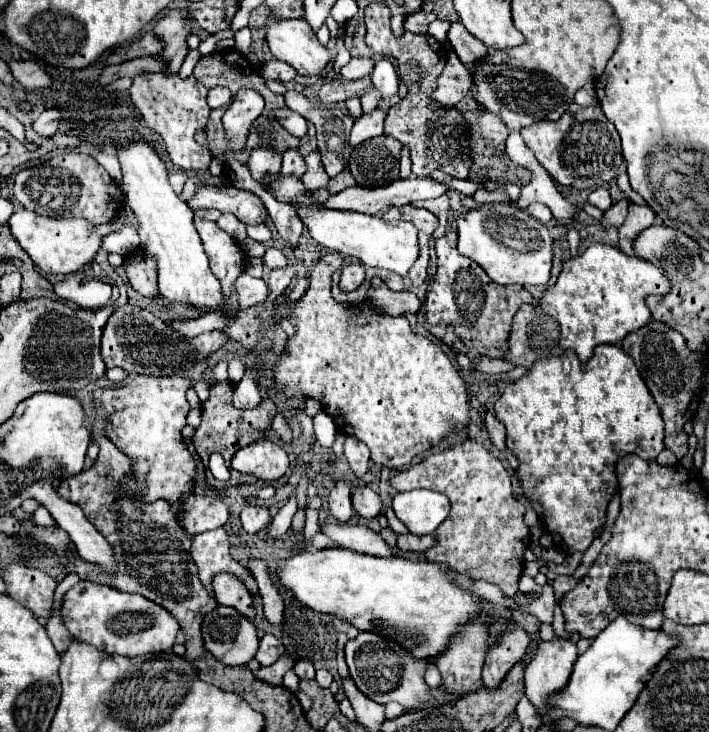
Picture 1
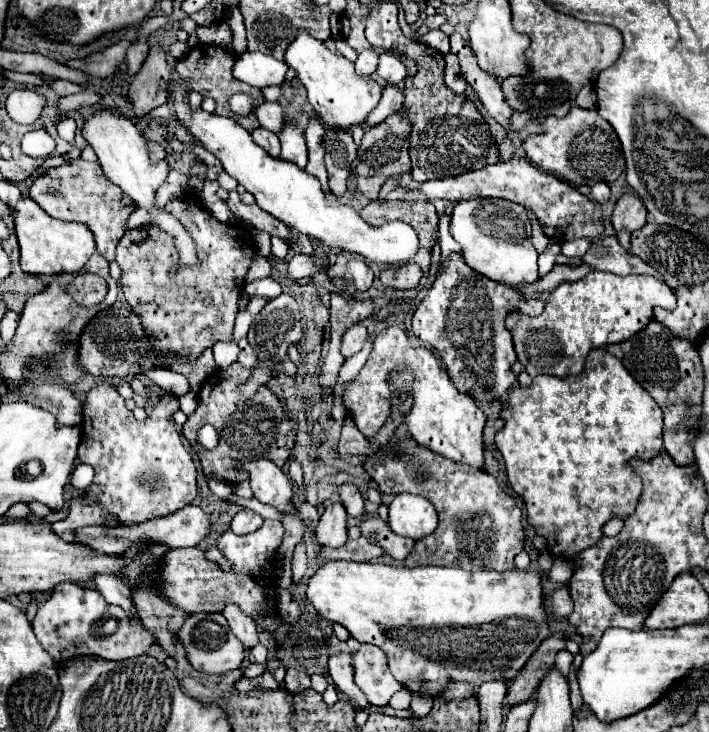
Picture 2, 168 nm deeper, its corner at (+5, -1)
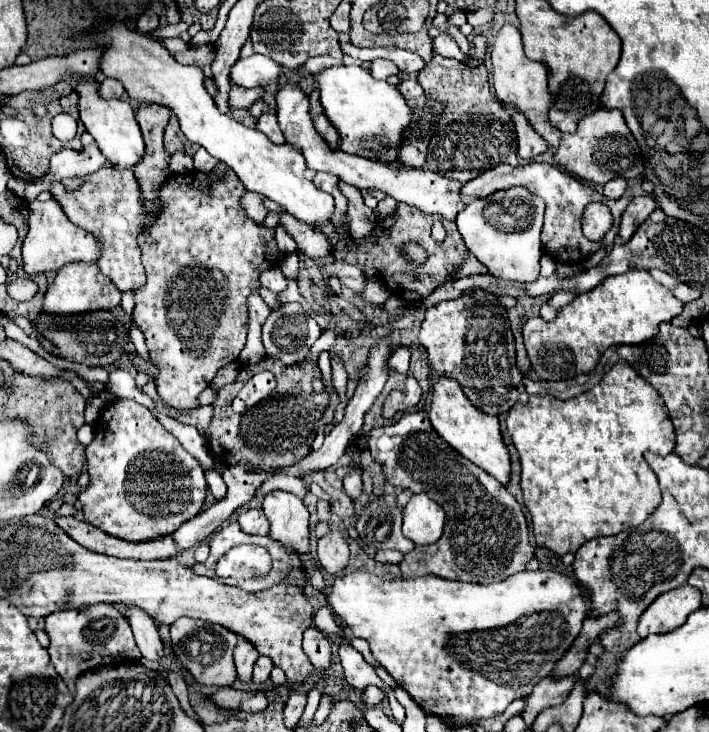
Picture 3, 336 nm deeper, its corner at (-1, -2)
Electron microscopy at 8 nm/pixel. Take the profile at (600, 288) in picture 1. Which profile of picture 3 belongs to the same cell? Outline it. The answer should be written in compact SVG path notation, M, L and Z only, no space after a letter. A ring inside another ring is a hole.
M634 269L630 273L604 279L596 289L592 289L588 293L580 293L570 305L562 307L558 317L550 323L540 317L528 319L524 323L522 335L524 335L524 345L528 351L530 363L532 363L534 371L540 375L540 379L560 381L560 379L574 379L580 373L590 373L598 365L602 353L608 347L640 345L644 341L654 339L654 335L658 335L658 325L670 323L680 313L682 313L682 303L666 287L656 283L648 271Z

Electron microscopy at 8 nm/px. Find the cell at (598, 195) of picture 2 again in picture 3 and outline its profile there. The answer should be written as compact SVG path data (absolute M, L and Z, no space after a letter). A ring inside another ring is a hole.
M622 177L612 179L612 181L608 181L608 183L604 185L604 195L606 195L608 199L620 199L620 197L624 195L624 191L626 191L626 185L628 185L628 181L622 179Z

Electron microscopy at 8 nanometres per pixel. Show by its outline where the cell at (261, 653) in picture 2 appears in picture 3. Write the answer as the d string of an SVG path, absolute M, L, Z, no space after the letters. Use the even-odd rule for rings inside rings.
M260 657L258 661L256 661L256 665L254 665L254 683L256 685L262 685L264 681L268 681L270 679L270 671L272 671L272 663L270 663L270 659L266 659L266 657Z

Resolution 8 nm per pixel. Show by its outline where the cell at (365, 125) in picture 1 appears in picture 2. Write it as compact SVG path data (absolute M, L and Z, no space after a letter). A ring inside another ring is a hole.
M386 86L378 106L366 116L364 120L364 126L366 128L372 128L372 126L378 126L380 122L384 122L388 116L392 116L404 102L404 94L402 94L402 88L400 86Z

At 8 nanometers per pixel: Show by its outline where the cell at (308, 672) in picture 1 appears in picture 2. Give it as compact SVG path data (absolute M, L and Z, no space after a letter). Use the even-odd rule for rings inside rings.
M288 668L286 672L286 678L284 678L284 686L290 694L296 694L300 690L306 690L310 688L310 676L300 672L300 670L294 670L294 668Z

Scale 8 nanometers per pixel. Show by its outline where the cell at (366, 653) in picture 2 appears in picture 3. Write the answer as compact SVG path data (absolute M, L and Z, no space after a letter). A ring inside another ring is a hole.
M366 687L364 693L362 693L362 701L364 701L366 705L370 705L370 707L382 703L382 699L384 699L384 691L378 689L378 687Z

